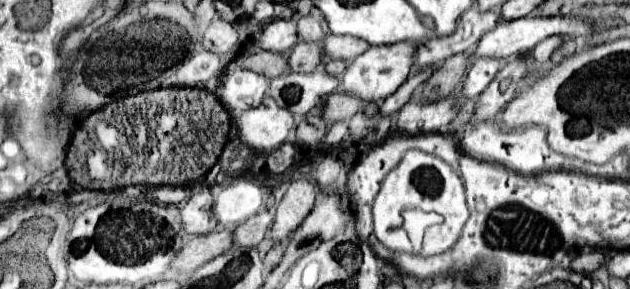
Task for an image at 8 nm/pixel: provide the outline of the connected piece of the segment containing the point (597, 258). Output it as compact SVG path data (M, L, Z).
M580 255L570 263L570 269L580 273L590 273L598 269L602 263L604 263L604 255Z

